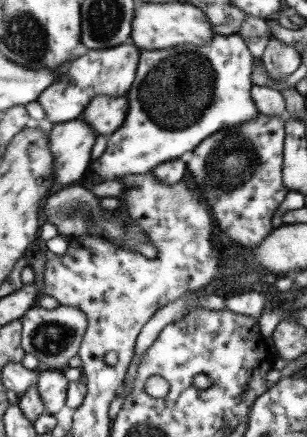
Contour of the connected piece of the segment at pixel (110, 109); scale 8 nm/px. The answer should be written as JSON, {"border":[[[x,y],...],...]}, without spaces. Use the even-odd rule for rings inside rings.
{"border":[[[95,96],[79,116],[98,135],[109,136],[122,126],[129,107],[125,96]]]}

